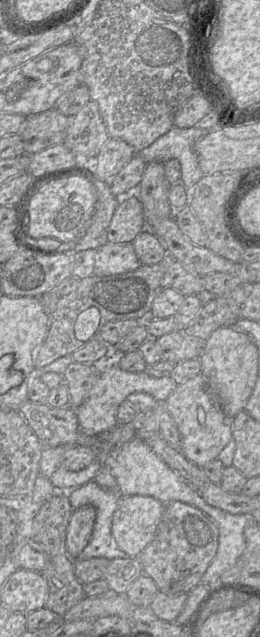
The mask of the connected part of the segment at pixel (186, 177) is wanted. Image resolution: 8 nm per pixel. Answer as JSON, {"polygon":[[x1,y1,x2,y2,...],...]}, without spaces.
{"polygon":[[173,126,151,145,136,153,138,153,146,163,152,161,164,163,171,158,177,159,181,165,180,183,182,183,186,189,193,188,203,176,194,146,196,141,208,132,209,130,196,126,189,128]]}

